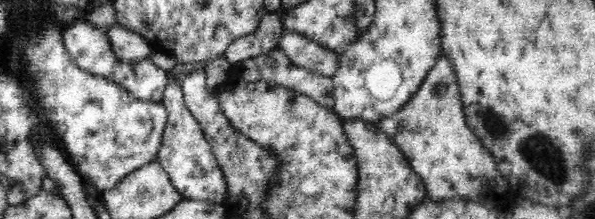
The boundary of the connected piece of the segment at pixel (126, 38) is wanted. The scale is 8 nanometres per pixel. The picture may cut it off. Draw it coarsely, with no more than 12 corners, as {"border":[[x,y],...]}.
{"border":[[119,24],[106,34],[120,61],[149,58],[146,37]]}

